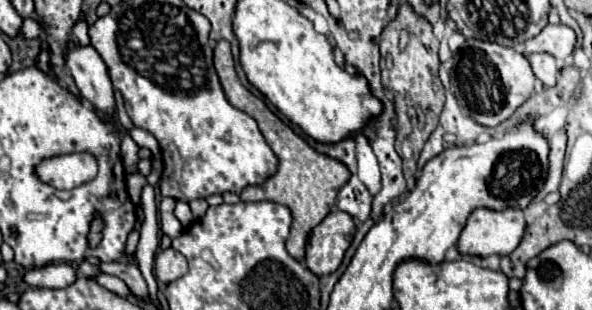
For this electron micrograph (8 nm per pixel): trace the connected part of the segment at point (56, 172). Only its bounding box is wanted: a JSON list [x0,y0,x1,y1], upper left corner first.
[35,152,97,190]

